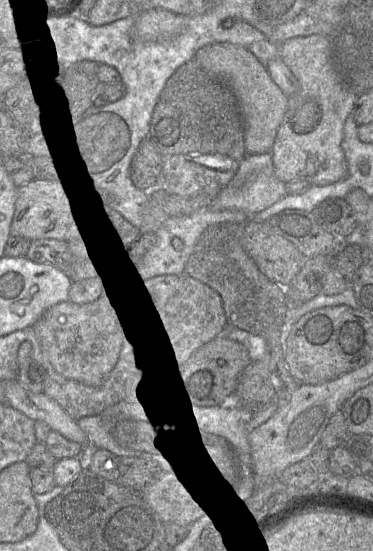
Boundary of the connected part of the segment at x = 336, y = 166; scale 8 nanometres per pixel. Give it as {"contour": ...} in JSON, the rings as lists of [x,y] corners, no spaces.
{"contour":[[[323,35],[295,37],[279,45],[279,58],[297,78],[299,87],[288,97],[287,109],[270,151],[276,178],[287,183],[303,179],[312,185],[328,185],[343,179],[348,166],[341,143],[346,118],[351,115],[357,94],[338,74],[332,42]]]}

